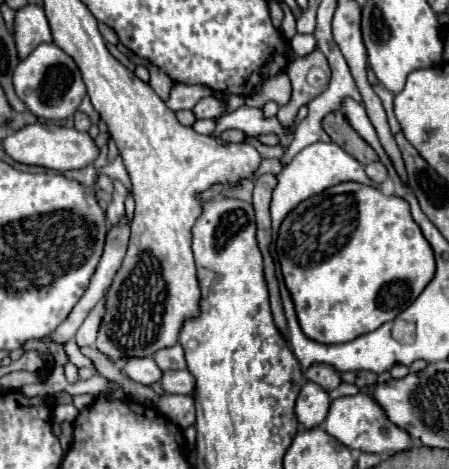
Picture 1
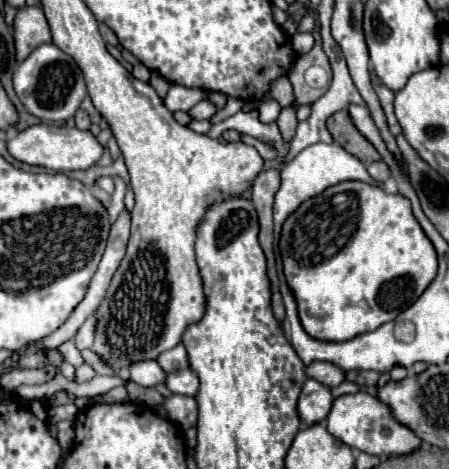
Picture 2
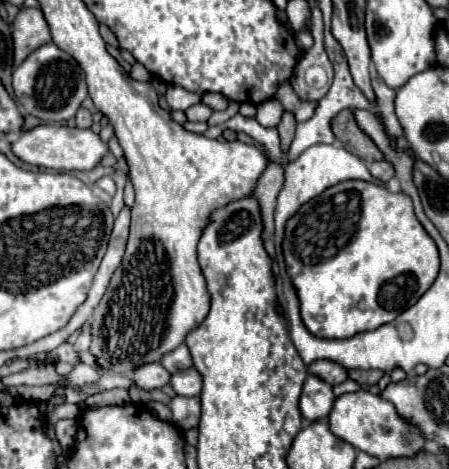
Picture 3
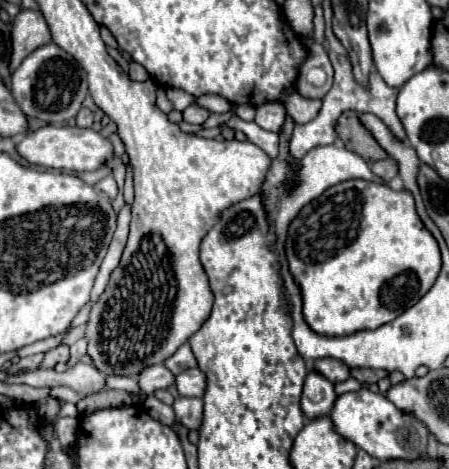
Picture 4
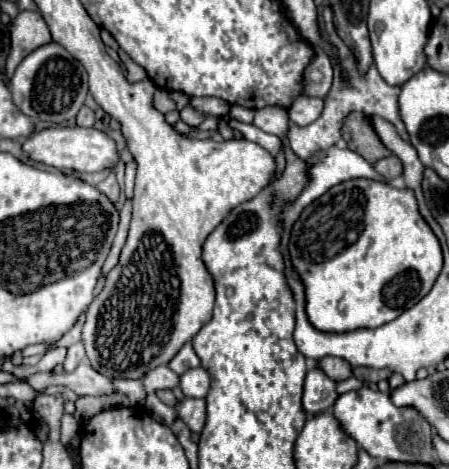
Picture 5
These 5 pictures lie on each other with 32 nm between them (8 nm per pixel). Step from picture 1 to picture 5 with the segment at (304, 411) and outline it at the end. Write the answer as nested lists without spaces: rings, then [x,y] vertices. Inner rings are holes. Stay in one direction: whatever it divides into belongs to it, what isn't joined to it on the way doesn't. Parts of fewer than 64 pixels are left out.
[[[320,366],[312,368],[306,374],[306,382],[304,382],[304,410],[314,416],[320,412],[326,412],[328,408],[332,408],[336,402],[336,382],[330,380]]]

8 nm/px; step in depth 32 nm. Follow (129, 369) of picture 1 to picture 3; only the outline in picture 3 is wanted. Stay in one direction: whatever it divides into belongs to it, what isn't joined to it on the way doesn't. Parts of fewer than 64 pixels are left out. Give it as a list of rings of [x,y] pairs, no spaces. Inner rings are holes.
[[[144,364],[144,368],[136,368],[134,382],[142,390],[162,388],[170,382],[170,372],[162,364]]]

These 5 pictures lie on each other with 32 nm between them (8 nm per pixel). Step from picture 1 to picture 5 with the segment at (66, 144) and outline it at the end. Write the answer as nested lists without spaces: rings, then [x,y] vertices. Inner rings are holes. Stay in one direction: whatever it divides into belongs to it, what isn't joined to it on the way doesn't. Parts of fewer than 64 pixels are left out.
[[[48,128],[32,134],[24,142],[24,150],[34,158],[48,166],[60,170],[74,170],[74,172],[102,172],[112,170],[120,162],[120,154],[116,142],[102,130],[96,128]]]

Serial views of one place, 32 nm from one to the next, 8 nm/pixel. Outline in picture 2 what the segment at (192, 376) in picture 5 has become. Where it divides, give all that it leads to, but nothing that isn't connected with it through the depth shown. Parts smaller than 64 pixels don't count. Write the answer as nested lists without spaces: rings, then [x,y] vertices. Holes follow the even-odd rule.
[[[180,370],[180,372],[170,372],[166,378],[166,386],[174,392],[174,394],[182,394],[182,396],[196,396],[198,388],[200,388],[200,380],[194,374],[194,370]]]

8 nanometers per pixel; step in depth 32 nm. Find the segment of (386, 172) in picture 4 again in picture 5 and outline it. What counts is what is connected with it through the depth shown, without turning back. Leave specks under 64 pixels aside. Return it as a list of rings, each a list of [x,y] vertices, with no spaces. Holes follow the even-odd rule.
[[[388,156],[388,158],[380,160],[380,162],[376,162],[374,168],[376,168],[378,174],[382,174],[386,178],[386,182],[390,182],[392,178],[402,176],[402,162],[396,156]]]

